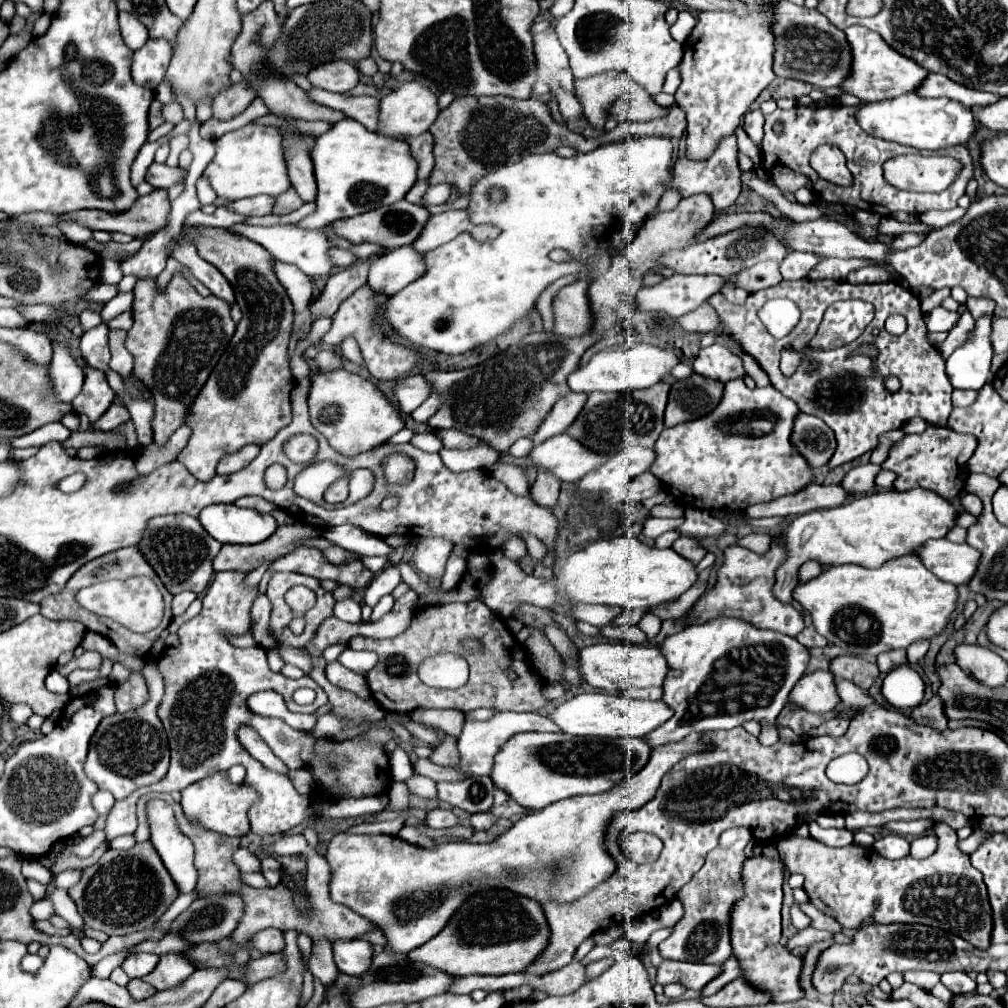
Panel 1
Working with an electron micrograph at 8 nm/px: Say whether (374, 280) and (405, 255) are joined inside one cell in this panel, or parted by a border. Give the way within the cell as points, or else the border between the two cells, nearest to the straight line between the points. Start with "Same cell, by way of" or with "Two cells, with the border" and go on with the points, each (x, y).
Same cell, by way of (388, 265)

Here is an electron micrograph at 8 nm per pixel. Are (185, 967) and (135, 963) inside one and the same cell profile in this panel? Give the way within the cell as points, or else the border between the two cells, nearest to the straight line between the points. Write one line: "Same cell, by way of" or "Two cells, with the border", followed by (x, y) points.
Two cells, with the border (143, 979), (143, 977), (146, 977), (148, 974), (151, 974), (152, 970), (154, 970), (154, 968), (158, 965), (159, 955)

